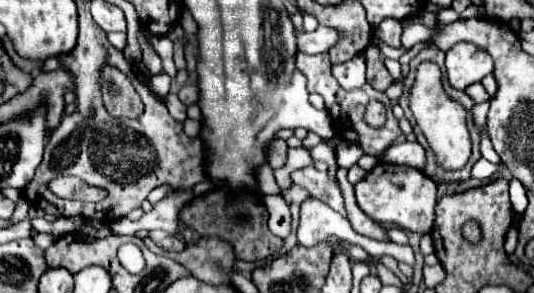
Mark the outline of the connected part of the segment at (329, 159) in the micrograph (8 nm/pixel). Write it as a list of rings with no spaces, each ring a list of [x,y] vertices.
[[[322,141],[309,152],[313,158],[322,158],[329,166],[328,173],[330,178],[336,178],[337,164],[332,144]]]

